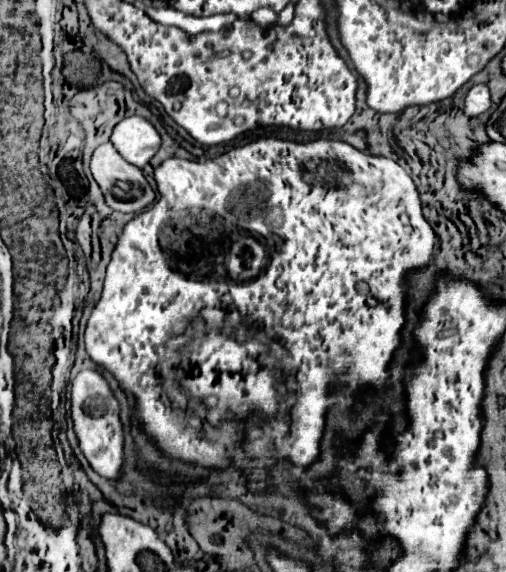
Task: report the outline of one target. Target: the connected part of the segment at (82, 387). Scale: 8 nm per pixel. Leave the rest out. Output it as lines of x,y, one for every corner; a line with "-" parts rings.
82,370
70,388
70,416
78,446
92,466
92,470
104,478
118,478
122,464
122,426
118,420
118,402
112,396
106,380
94,370

